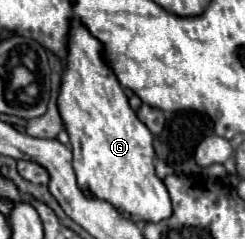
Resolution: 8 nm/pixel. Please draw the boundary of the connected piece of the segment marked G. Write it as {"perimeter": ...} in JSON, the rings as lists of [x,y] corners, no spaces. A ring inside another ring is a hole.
{"perimeter":[[[72,20],[68,30],[66,60],[58,94],[58,112],[70,136],[74,172],[80,188],[88,196],[110,202],[124,210],[134,222],[158,222],[172,214],[172,204],[164,182],[154,174],[154,148],[150,130],[138,120],[128,98],[106,64],[104,46],[82,22]]]}

